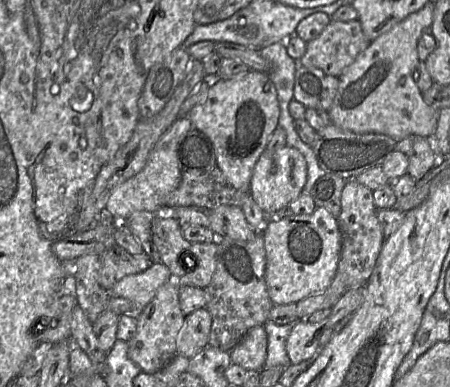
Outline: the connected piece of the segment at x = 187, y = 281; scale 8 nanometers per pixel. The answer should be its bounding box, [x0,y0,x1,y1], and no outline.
[176,239,218,289]

